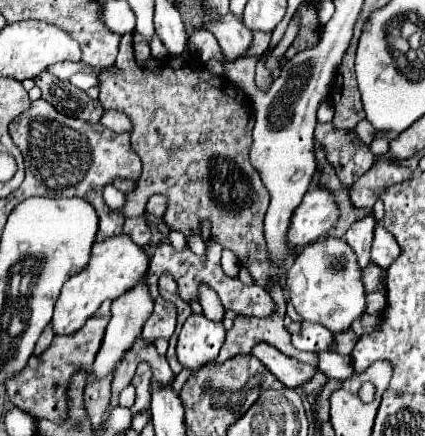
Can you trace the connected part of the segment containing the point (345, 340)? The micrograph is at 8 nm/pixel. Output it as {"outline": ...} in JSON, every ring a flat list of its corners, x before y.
{"outline":[[347,331,347,335,335,335,335,337,339,339,339,353,341,353,341,355,349,355,351,349,353,349,353,345,355,345,357,339,359,339,353,331]]}

